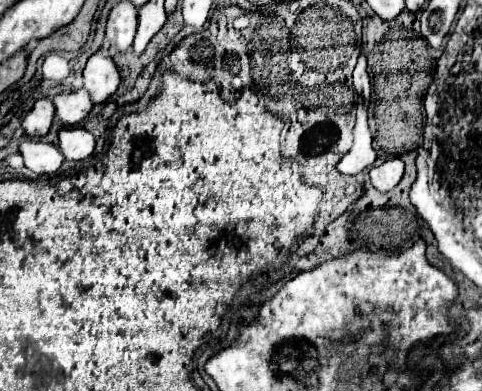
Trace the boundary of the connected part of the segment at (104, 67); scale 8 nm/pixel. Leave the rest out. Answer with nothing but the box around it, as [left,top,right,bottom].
[83,50,121,104]

